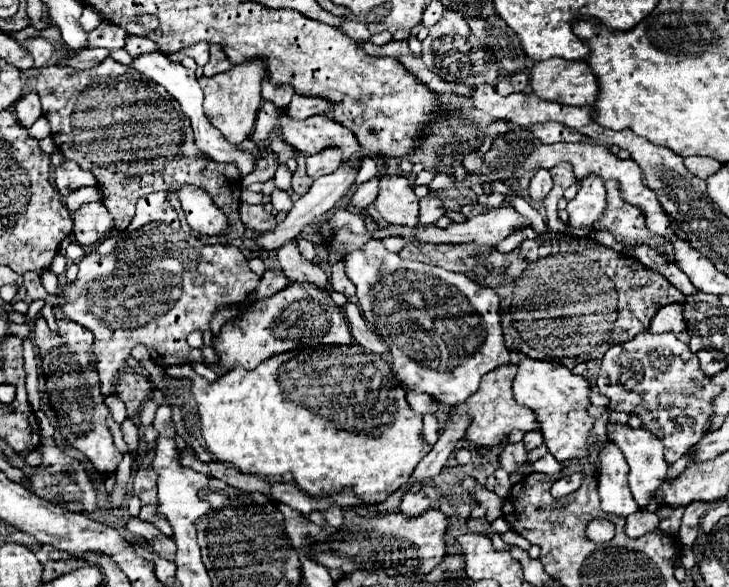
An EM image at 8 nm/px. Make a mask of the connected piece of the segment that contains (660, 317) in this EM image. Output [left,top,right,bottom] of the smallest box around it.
[649,303,685,337]

